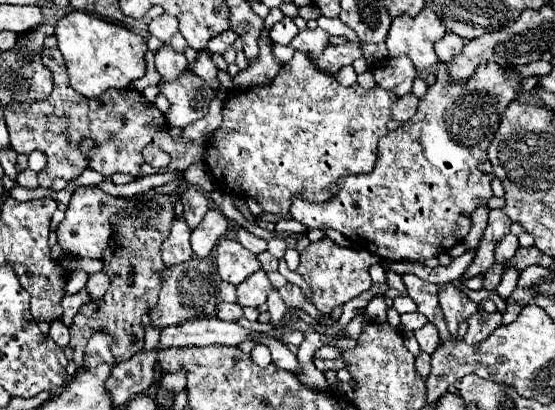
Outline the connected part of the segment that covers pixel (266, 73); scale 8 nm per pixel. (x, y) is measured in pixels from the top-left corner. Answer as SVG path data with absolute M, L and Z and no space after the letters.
M265 33L259 37L259 59L249 67L240 72L239 87L247 88L253 85L263 85L271 81L281 71L281 63L271 53L271 41Z

